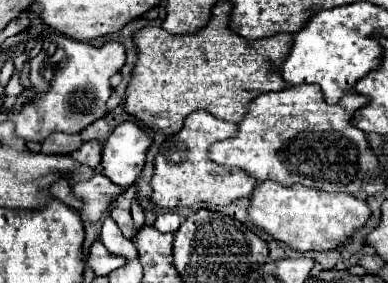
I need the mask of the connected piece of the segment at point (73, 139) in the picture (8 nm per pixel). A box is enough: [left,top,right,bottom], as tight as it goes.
[41,133,83,155]

